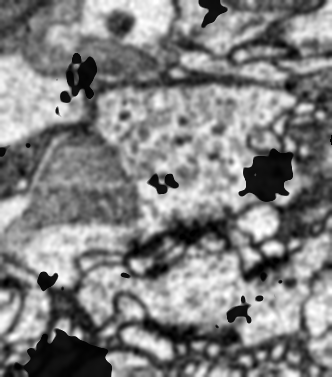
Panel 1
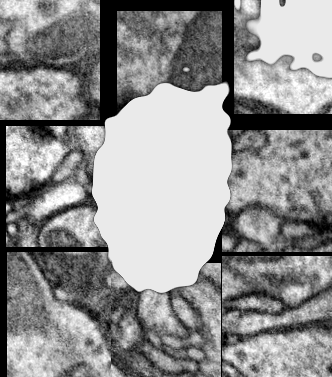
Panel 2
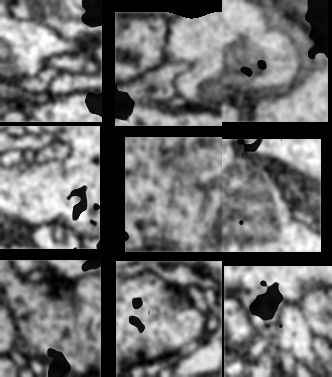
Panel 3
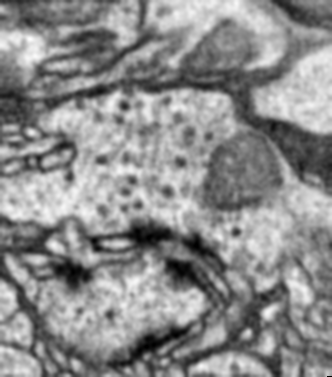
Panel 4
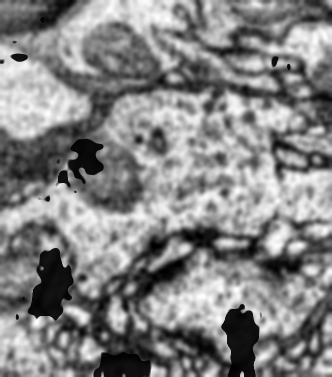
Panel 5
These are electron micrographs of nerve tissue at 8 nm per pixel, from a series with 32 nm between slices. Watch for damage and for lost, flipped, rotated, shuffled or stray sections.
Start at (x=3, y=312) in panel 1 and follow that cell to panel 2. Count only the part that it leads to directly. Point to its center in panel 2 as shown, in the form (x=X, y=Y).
(x=189, y=317)

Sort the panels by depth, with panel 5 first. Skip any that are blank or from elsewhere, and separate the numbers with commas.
5, 4, 3, 2, 1

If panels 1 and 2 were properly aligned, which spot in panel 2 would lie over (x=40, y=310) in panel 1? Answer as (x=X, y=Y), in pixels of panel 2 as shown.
(x=151, y=306)

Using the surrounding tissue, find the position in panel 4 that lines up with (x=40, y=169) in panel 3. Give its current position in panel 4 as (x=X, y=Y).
(x=45, y=175)

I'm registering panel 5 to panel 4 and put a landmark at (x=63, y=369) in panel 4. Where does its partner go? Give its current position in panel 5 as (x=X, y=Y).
(x=290, y=368)

